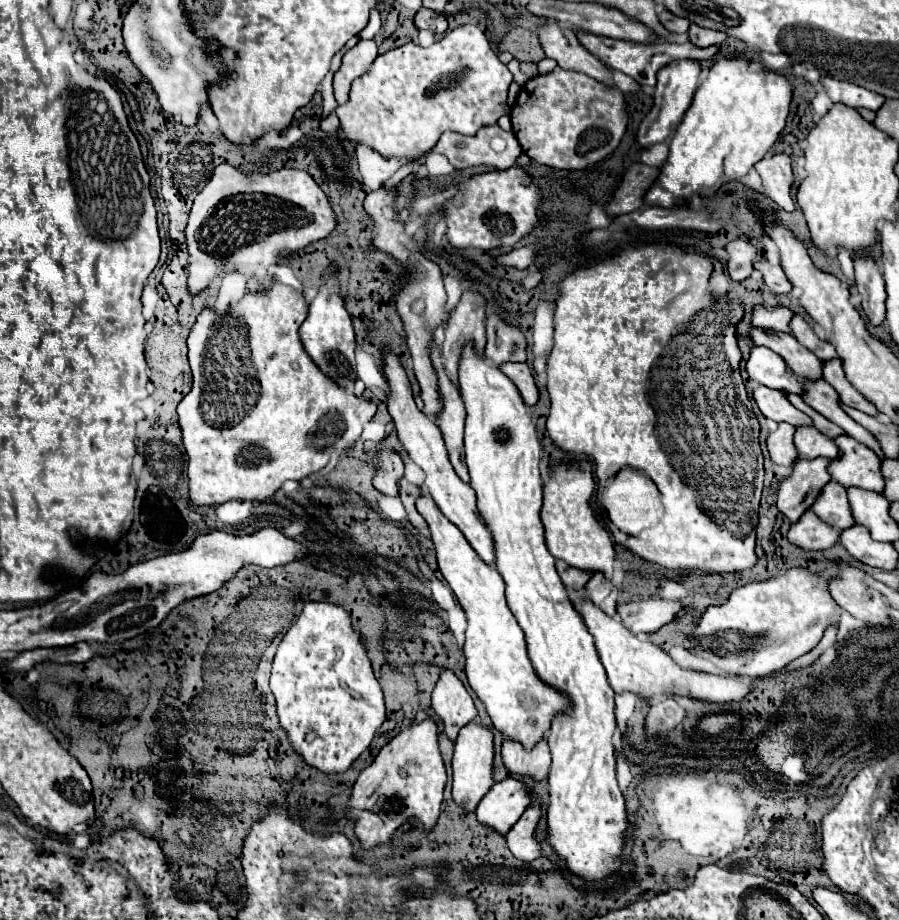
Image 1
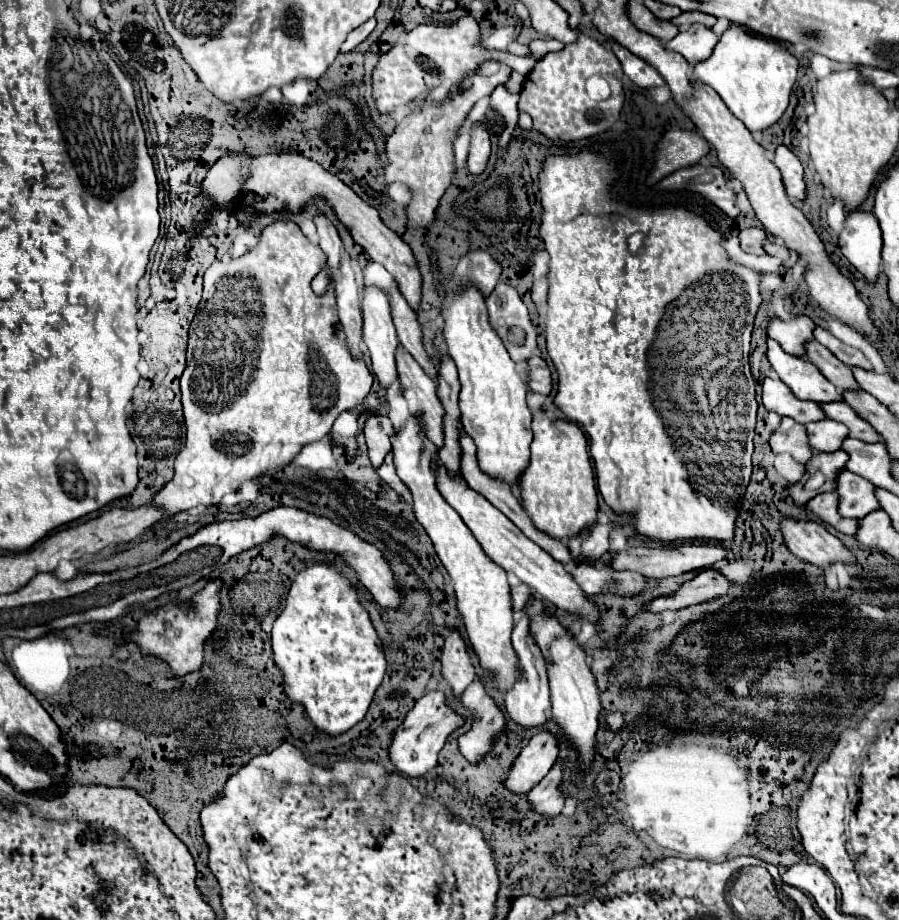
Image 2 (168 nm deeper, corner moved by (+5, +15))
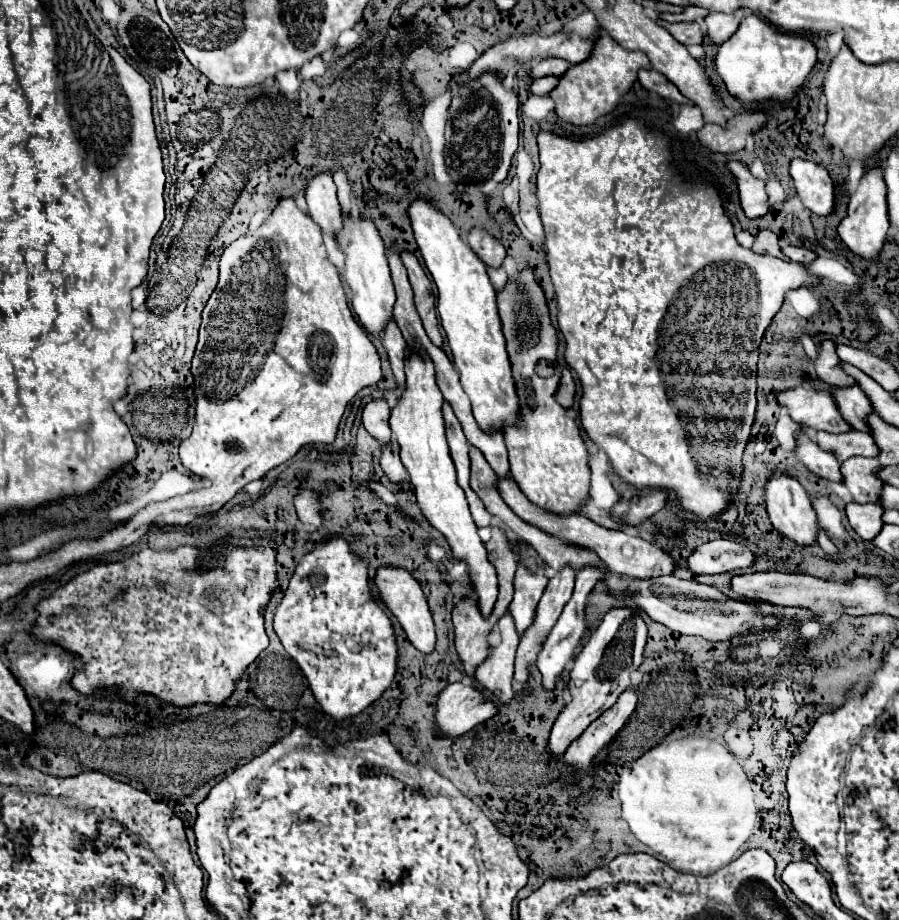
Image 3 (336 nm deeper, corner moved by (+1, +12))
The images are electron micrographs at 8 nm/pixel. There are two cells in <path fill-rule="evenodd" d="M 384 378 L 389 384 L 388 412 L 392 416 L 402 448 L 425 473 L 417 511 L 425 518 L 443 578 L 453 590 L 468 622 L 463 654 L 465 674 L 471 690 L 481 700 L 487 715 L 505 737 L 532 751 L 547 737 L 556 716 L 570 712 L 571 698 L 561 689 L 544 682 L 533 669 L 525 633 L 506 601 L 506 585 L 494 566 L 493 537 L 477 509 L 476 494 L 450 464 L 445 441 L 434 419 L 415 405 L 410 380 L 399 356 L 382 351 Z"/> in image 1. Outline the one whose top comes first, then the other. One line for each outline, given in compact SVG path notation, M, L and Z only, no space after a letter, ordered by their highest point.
M382 351L384 359L384 378L389 384L388 391L388 412L392 416L395 429L402 448L407 451L410 460L413 460L425 473L424 491L428 491L434 503L439 507L442 515L450 523L455 524L465 538L474 548L486 564L493 564L495 550L493 537L487 530L484 520L481 519L477 509L476 494L467 482L463 482L450 464L448 452L446 451L445 441L442 440L441 432L438 431L434 419L425 415L423 411L415 405L414 394L410 387L410 380L405 373L404 366L400 363L399 356L389 351Z
M428 491L416 502L425 518L443 578L453 590L468 622L463 654L465 674L471 690L481 700L487 715L505 737L532 751L547 737L556 716L570 712L571 698L561 689L544 682L533 669L525 633L506 601L506 585L494 564L486 564L465 538L463 532L445 519Z

